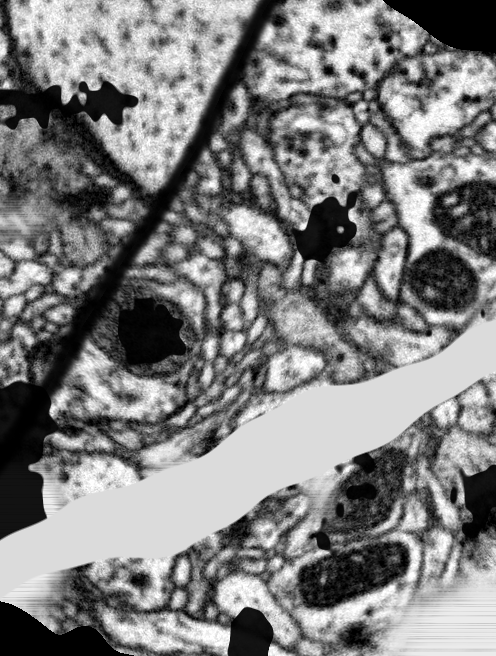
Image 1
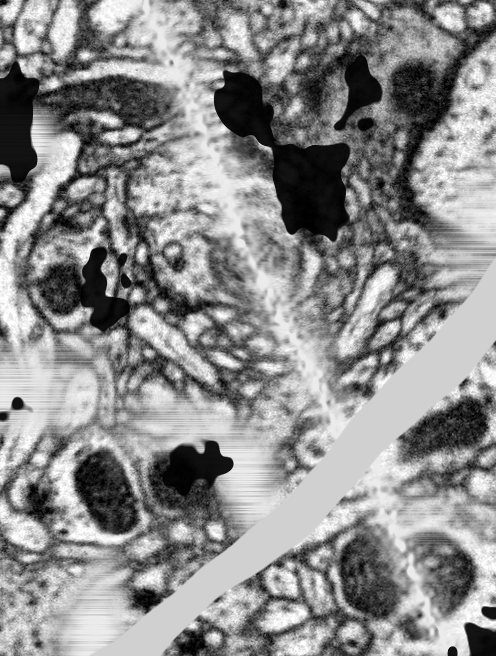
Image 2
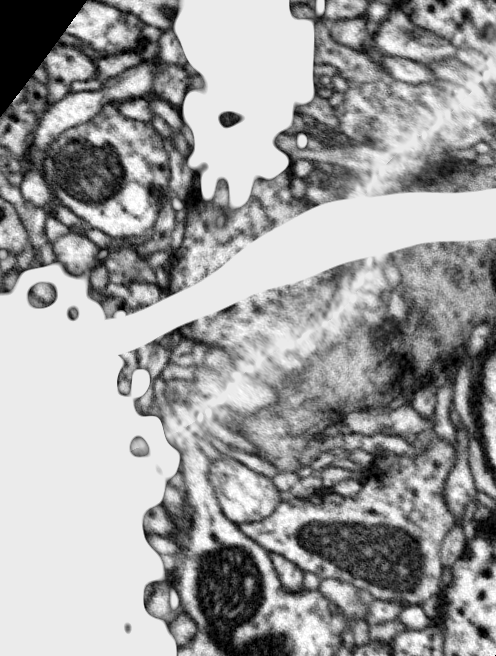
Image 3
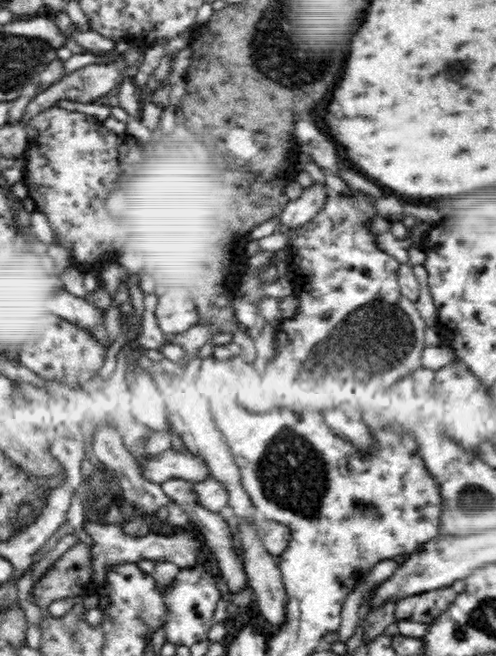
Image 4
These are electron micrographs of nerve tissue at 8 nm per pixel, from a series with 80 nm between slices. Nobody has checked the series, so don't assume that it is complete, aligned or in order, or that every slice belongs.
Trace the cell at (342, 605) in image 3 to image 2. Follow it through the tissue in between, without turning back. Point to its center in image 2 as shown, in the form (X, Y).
(486, 487)

